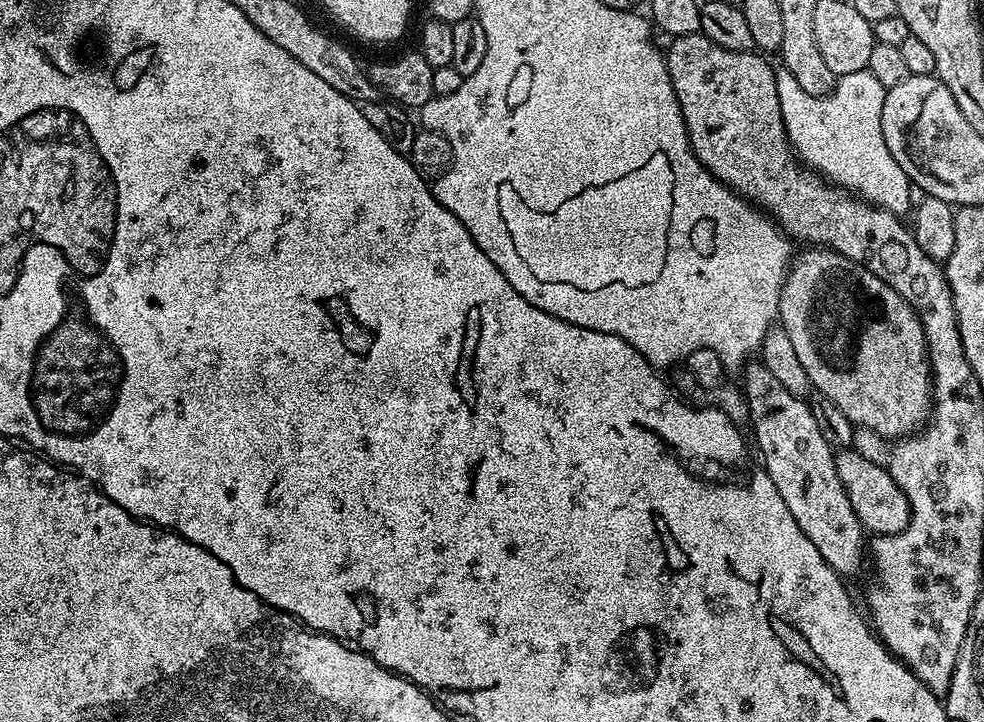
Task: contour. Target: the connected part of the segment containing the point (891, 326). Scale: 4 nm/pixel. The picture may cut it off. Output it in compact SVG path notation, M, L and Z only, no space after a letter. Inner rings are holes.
M812 246L793 259L788 276L784 280L784 285L780 291L780 314L778 324L786 330L790 336L791 345L798 354L798 359L802 362L802 367L806 370L806 376L809 378L811 387L819 395L829 399L830 402L842 410L849 422L857 428L865 428L880 434L885 438L903 438L919 433L920 429L928 423L928 417L932 410L932 367L928 364L928 343L924 334L924 323L920 321L920 315L882 278L878 278L872 271L864 265L846 258L842 254L832 251L827 246Z

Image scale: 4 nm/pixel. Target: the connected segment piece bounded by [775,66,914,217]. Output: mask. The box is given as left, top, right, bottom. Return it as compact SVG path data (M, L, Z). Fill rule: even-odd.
M783 66L776 71L776 85L778 86L778 102L782 110L782 118L786 126L788 141L792 143L792 151L807 167L814 172L823 174L835 187L853 193L861 200L877 204L894 215L903 217L911 213L914 208L914 185L908 175L894 162L894 154L890 154L890 146L886 146L886 138L882 138L882 102L886 89L874 74L867 70L858 74L846 74L839 77L835 88L826 97L806 94L795 80L794 74ZM824 103L828 104L829 112L824 112Z

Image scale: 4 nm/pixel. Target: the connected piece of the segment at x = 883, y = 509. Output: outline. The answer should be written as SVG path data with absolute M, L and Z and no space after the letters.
M840 450L835 455L838 478L846 490L846 498L850 498L850 506L854 506L854 514L858 514L861 526L876 536L893 536L904 532L912 517L910 502L894 482L887 467L875 465L853 450Z

